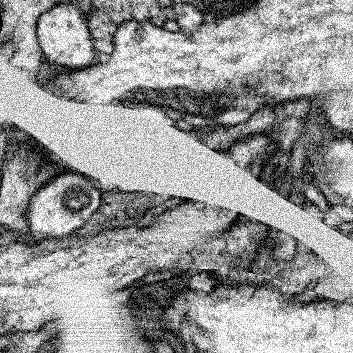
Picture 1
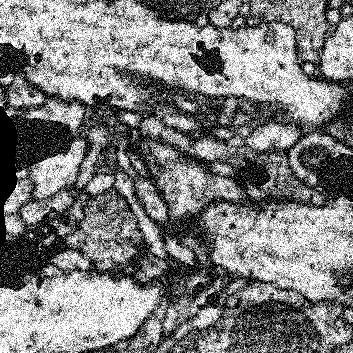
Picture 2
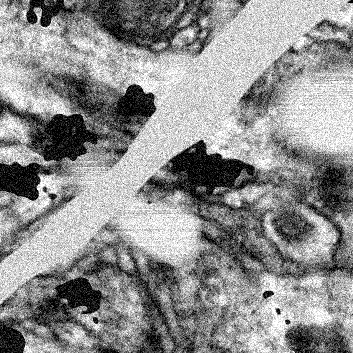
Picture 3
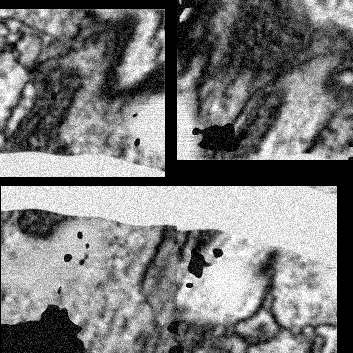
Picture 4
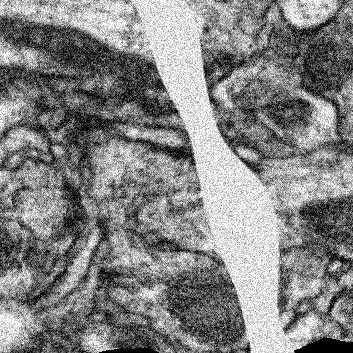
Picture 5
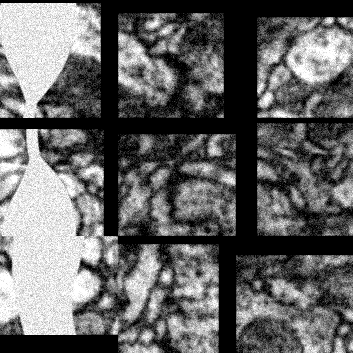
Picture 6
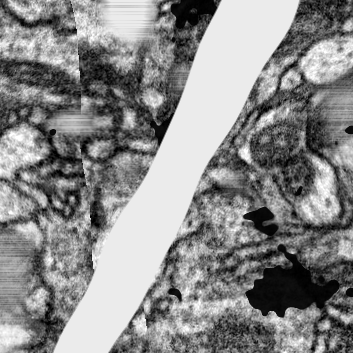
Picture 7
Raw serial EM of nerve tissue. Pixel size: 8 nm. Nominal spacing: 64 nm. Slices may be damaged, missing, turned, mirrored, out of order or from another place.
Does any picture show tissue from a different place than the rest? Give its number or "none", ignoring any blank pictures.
4

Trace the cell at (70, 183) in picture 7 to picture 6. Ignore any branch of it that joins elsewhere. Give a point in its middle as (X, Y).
(98, 173)

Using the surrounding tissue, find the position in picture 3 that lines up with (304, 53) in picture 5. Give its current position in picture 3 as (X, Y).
(321, 176)

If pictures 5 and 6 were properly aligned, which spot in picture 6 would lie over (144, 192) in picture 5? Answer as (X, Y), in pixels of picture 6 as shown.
(229, 227)

